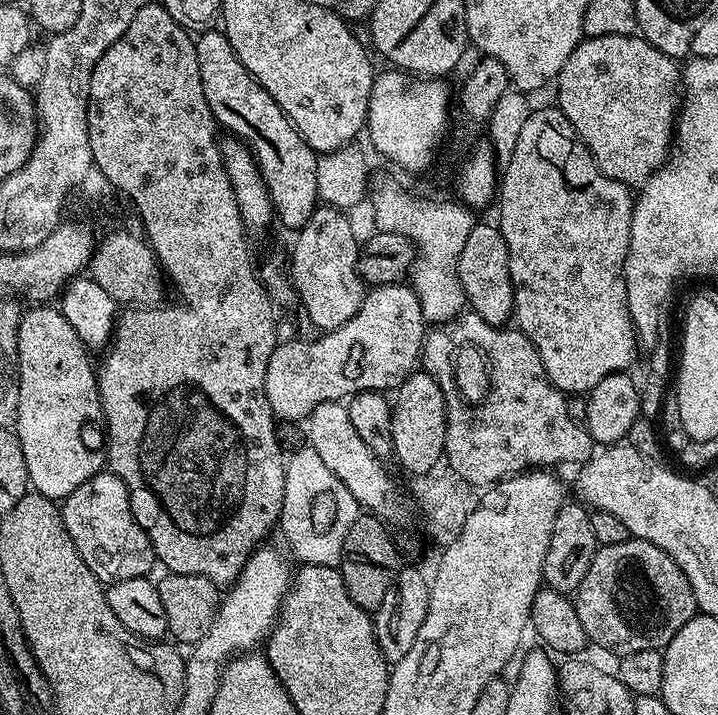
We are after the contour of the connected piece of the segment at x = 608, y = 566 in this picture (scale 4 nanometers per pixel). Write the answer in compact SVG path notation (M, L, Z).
M635 538L614 546L597 547L594 562L590 562L590 570L586 570L586 578L582 578L575 590L574 603L582 630L586 630L589 641L608 652L616 652L617 657L634 654L634 650L662 650L670 638L674 638L674 634L678 634L678 630L682 630L682 626L686 626L686 622L690 622L690 618L698 612L694 590L674 558L658 546Z

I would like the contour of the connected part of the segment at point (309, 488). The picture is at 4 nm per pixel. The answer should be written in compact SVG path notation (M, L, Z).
M319 462L311 463L285 463L284 505L278 526L284 530L284 540L289 548L287 551L293 561L300 560L301 565L317 564L335 568L344 552L346 534L362 515L362 509L354 494L346 490L343 482L327 466Z

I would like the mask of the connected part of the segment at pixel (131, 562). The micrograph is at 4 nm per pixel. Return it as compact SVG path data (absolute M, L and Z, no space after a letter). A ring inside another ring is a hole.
M101 470L96 475L91 476L78 490L74 490L62 502L60 517L64 520L66 530L78 550L82 554L82 562L90 566L90 570L105 585L117 584L119 580L129 580L139 576L148 576L151 573L154 557L148 543L148 535L138 526L138 522L132 513L132 498L128 488L110 470Z

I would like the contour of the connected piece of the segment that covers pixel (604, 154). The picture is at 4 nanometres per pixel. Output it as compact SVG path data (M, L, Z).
M636 34L631 36L587 37L581 40L579 46L574 50L574 54L570 54L570 58L566 58L566 66L562 66L559 76L554 81L557 100L555 100L555 103L558 105L560 112L566 114L570 126L574 126L578 139L590 150L594 162L600 168L602 174L629 186L639 186L644 181L649 180L664 165L664 161L668 159L670 145L674 140L674 125L678 119L678 97L682 92L682 72L678 64L676 68L676 64L677 61L673 57L662 54L662 50L658 50L653 44L649 44L647 40Z

